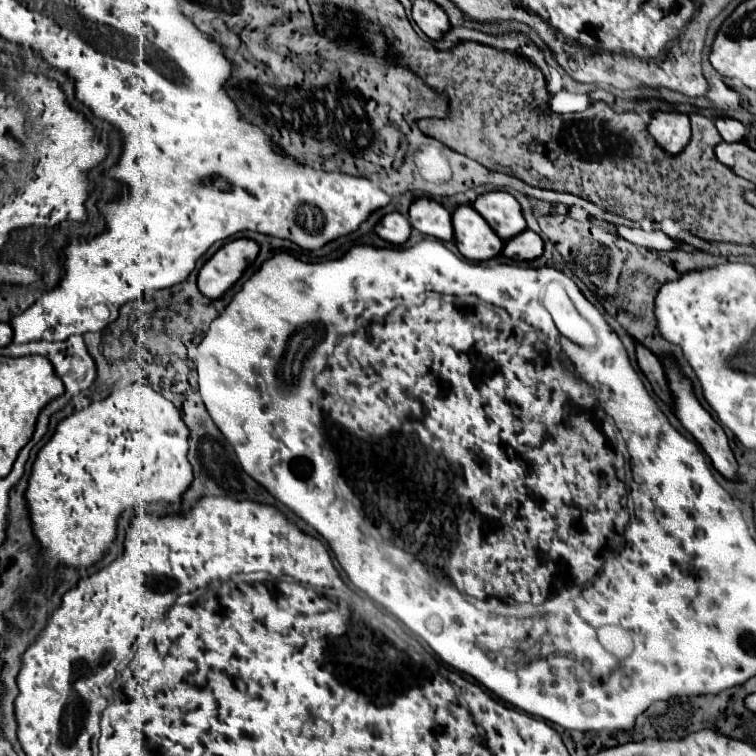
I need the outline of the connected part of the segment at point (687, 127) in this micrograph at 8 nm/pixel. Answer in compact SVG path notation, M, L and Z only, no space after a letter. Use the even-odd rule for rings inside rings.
M657 110L649 118L649 132L665 152L679 154L691 138L691 122L683 112Z

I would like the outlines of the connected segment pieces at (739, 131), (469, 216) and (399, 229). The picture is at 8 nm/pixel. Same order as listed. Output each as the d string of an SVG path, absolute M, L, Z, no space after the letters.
M715 118L715 126L727 142L737 142L745 136L745 126L735 118Z
M461 204L453 212L453 232L459 252L469 260L489 260L503 248L501 238L477 214L473 206Z
M391 212L391 214L385 214L375 224L375 232L391 244L403 244L403 242L407 242L407 238L411 234L411 224L399 212Z

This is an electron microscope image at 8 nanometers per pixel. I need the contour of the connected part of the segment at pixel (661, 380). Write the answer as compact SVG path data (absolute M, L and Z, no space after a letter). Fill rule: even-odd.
M635 340L635 354L637 354L637 362L639 362L639 368L645 372L645 376L649 378L655 394L667 402L671 406L671 392L667 388L667 382L665 382L665 376L663 376L663 366L659 362L659 358L647 350L641 342Z

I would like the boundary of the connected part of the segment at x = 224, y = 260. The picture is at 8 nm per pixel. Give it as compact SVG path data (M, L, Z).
M237 238L227 242L221 250L217 250L209 258L209 262L201 266L197 276L199 290L211 300L221 298L223 292L231 284L235 284L241 272L257 258L257 254L259 254L259 246L255 240Z

